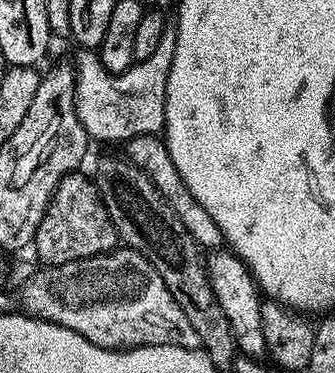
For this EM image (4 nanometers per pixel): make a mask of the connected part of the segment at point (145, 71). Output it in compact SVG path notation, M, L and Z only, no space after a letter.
M165 30L158 49L150 57L139 60L121 75L111 75L100 63L95 50L84 49L74 62L74 86L76 88L76 112L78 121L86 129L89 140L101 139L104 143L123 144L139 135L160 135L164 129L166 113L166 77L170 77L170 65L176 48L175 30Z

